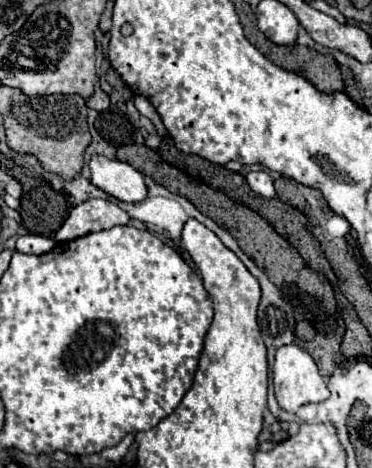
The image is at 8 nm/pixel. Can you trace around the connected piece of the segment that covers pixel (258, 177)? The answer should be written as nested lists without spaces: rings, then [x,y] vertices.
[[[258,171],[258,173],[248,173],[246,175],[246,181],[250,185],[250,189],[262,197],[276,197],[276,191],[274,191],[274,181],[268,173],[264,171]]]

